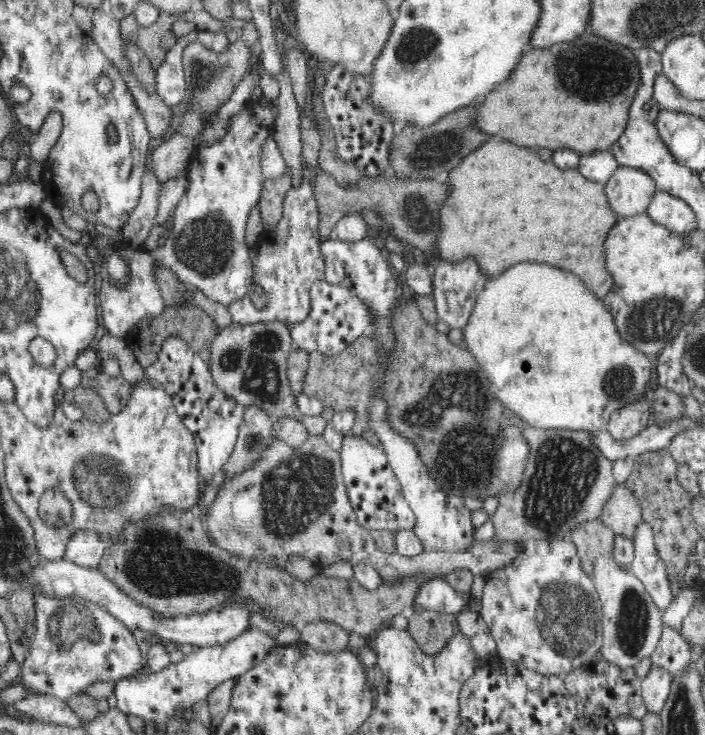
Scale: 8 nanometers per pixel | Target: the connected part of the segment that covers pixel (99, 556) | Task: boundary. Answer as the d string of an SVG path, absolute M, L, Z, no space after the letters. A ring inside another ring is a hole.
M92 530L76 531L67 543L64 559L75 562L82 567L98 568L109 545Z

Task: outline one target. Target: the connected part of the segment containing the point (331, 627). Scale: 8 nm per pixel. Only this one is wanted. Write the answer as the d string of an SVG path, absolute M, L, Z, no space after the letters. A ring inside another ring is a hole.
M316 621L302 626L300 631L301 641L318 651L330 653L348 648L350 634L340 625Z

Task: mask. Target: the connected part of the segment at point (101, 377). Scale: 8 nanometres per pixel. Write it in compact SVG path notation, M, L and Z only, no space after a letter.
M94 374L92 388L102 397L110 416L118 414L125 406L131 383L122 376L108 376L108 374Z

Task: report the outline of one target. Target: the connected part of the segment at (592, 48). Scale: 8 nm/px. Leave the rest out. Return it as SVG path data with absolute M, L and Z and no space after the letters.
M584 34L571 42L562 42L551 45L547 48L538 50L527 49L519 59L517 68L511 72L504 82L501 82L493 92L485 96L485 100L479 105L473 104L475 111L470 116L470 123L476 129L486 130L486 134L490 136L500 136L502 140L514 140L520 146L530 146L530 148L547 148L555 151L556 149L570 149L578 154L588 155L600 150L609 150L610 146L617 142L621 136L622 130L625 129L626 122L629 120L629 109L633 102L638 88L641 85L641 71L638 67L636 52L629 50L628 47L620 44L609 42L597 35Z

